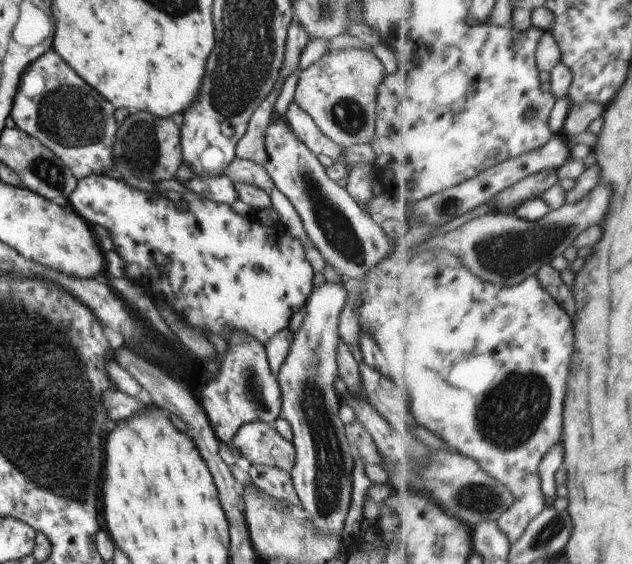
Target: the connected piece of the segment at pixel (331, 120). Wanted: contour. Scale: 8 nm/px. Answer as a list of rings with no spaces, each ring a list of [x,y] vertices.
[[[344,46],[341,50],[325,53],[317,63],[309,65],[307,69],[303,69],[299,73],[294,101],[303,111],[307,111],[311,115],[311,119],[319,127],[319,131],[341,148],[369,144],[376,129],[378,87],[385,79],[388,69],[387,58],[380,51]]]

